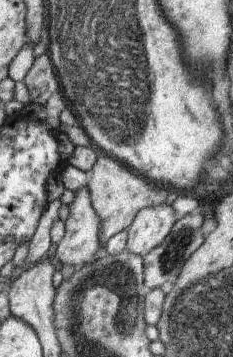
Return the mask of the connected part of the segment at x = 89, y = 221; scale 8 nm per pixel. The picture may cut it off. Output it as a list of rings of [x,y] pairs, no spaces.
[[[88,185],[75,190],[75,198],[69,204],[69,216],[65,223],[65,236],[57,244],[53,255],[61,267],[65,264],[75,268],[93,264],[105,251],[99,244],[101,220],[93,208]]]

